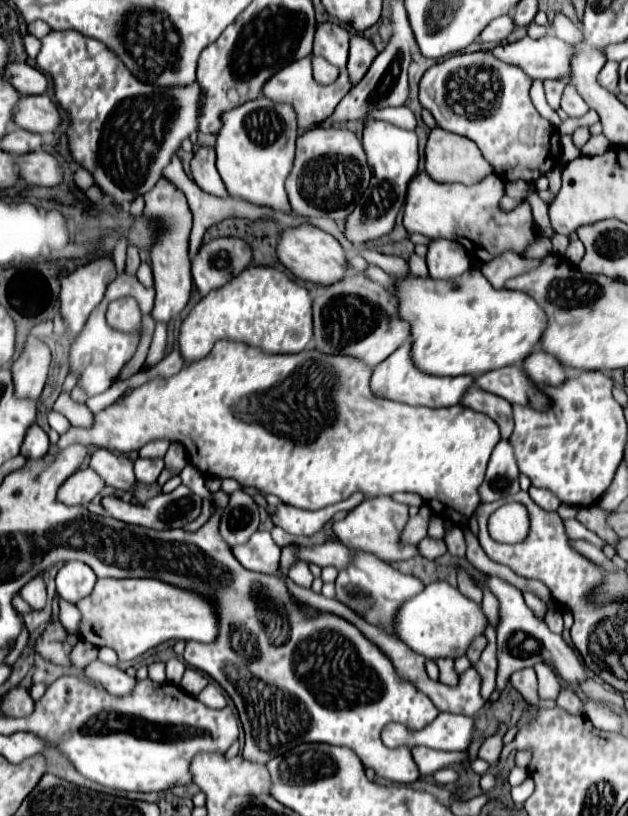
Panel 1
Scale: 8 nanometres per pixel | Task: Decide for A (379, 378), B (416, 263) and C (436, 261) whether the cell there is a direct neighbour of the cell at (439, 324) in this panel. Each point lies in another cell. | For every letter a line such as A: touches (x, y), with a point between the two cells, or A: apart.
A: touches (433, 374)
B: touches (417, 277)
C: touches (450, 278)

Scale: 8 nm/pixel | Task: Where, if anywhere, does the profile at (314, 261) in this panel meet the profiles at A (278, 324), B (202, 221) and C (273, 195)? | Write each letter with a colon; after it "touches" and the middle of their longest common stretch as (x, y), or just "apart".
A: touches (294, 278)
B: touches (295, 226)
C: apart

